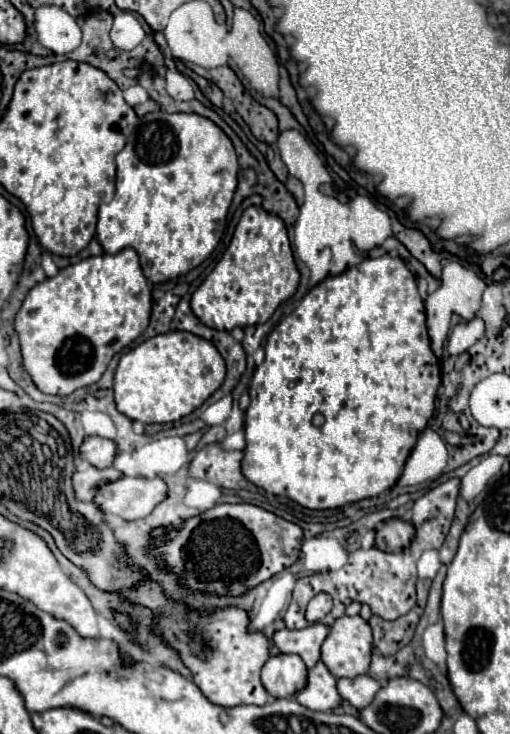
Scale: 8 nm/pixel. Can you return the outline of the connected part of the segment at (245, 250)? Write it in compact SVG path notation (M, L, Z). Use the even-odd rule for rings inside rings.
M249 206L239 220L223 258L213 268L213 272L203 280L203 284L193 292L191 310L205 326L217 328L217 330L233 330L237 326L245 328L251 324L263 324L273 316L279 304L283 304L287 298L295 294L297 284L299 284L299 270L293 260L293 252L291 252L289 238L287 238L287 228L283 220L275 214L265 212L263 208Z

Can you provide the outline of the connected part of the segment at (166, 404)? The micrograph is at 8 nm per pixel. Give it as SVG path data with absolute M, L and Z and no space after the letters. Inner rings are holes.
M167 332L121 356L115 370L115 404L121 414L143 424L175 422L199 408L223 380L225 360L209 340L189 332Z

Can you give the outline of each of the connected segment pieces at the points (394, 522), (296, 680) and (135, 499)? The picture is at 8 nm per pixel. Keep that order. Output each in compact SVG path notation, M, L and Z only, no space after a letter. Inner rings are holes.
M391 518L391 520L383 522L377 528L375 548L383 550L383 552L395 552L399 548L409 546L411 540L413 540L413 526L411 526L411 522L405 522L401 518Z
M297 654L271 656L261 670L265 690L275 698L293 698L307 686L307 666Z
M129 478L103 486L95 502L105 514L115 514L125 520L149 516L157 504L167 498L167 484L161 478Z

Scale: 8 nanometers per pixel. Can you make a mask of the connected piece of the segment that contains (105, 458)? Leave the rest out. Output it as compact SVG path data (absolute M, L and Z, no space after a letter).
M91 436L81 446L81 458L91 462L95 468L109 468L117 456L117 444L109 438Z

